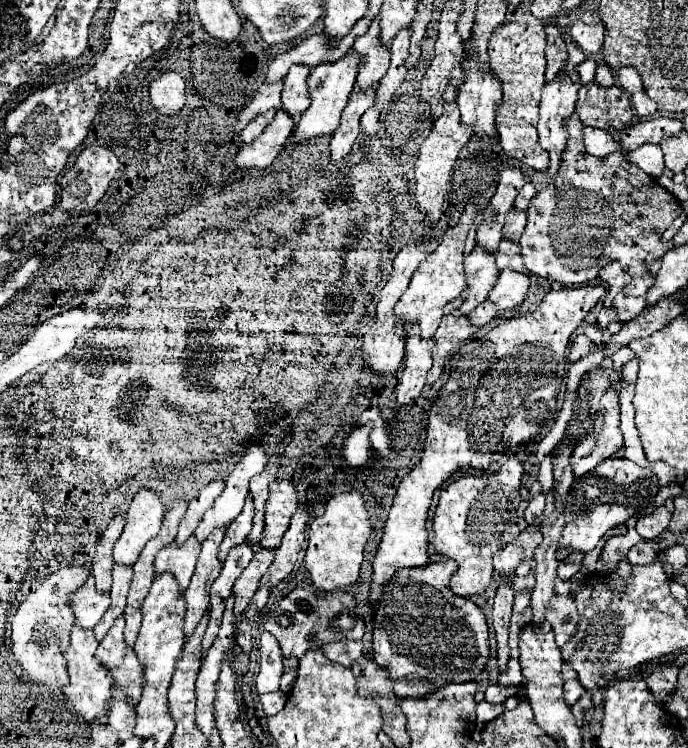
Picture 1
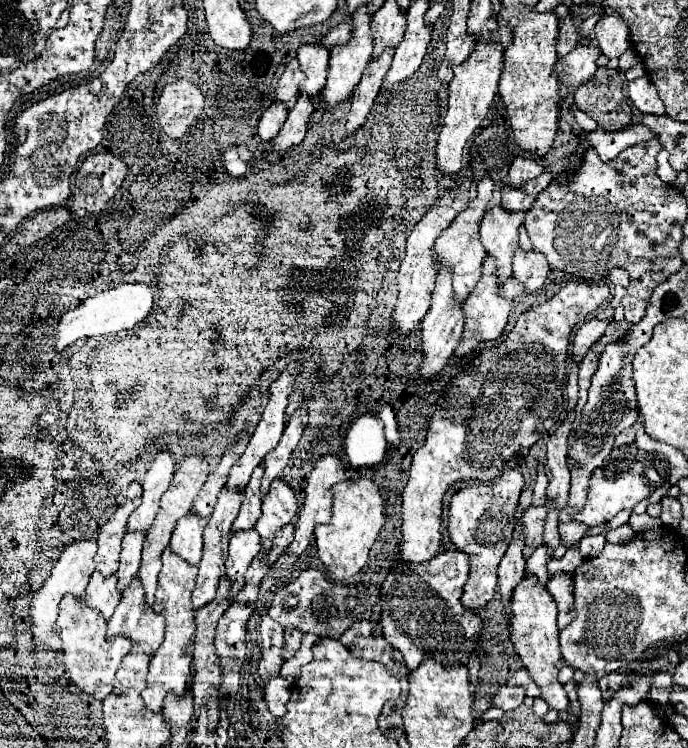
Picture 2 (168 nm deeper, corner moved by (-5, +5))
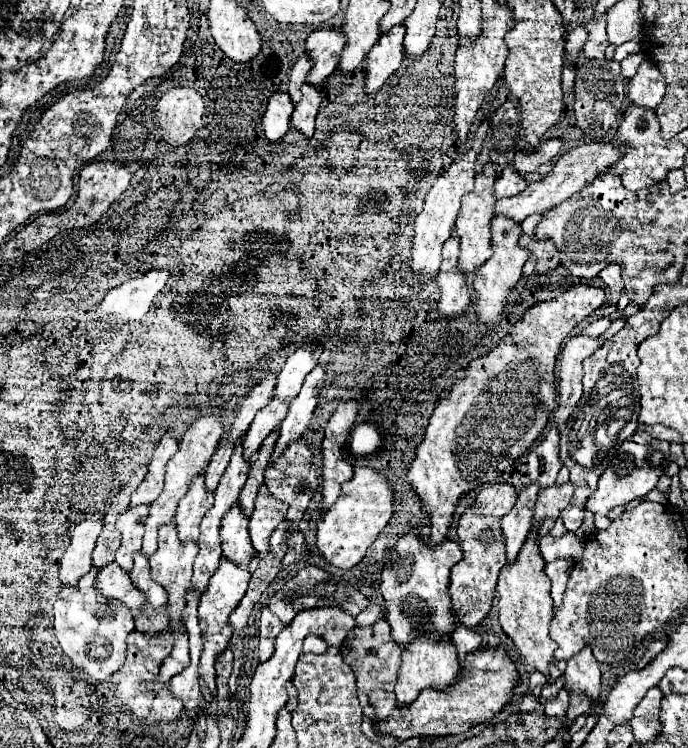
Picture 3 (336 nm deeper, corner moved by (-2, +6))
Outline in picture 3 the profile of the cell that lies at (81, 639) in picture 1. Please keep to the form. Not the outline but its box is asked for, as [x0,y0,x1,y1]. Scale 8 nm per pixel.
[50,567,134,681]

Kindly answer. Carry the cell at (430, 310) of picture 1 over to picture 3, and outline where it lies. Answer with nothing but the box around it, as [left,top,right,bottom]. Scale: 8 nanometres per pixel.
[454,161,496,275]

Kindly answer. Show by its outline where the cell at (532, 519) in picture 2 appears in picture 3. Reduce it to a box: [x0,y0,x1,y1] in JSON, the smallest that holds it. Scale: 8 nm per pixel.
[532,483,574,537]

